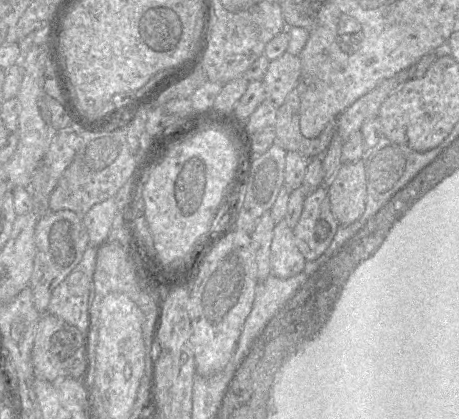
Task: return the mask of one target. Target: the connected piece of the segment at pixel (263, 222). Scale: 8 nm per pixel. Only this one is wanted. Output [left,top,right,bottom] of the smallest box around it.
[250,212,276,281]

